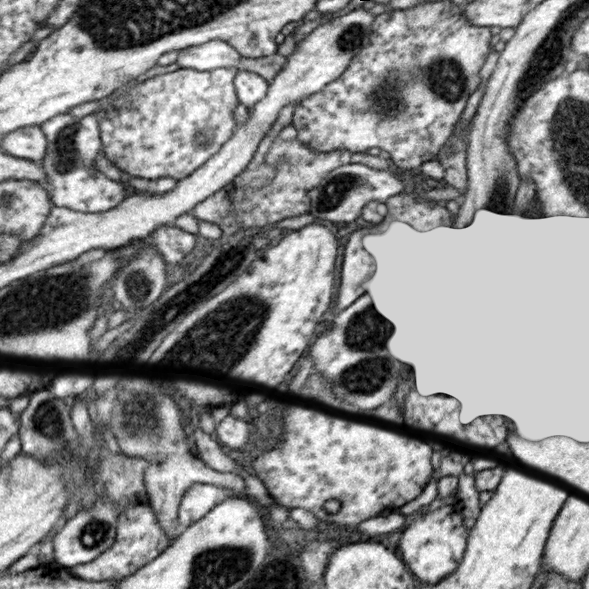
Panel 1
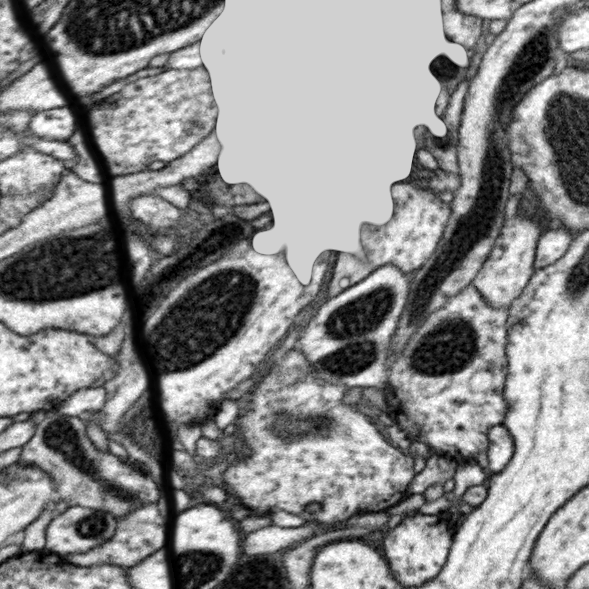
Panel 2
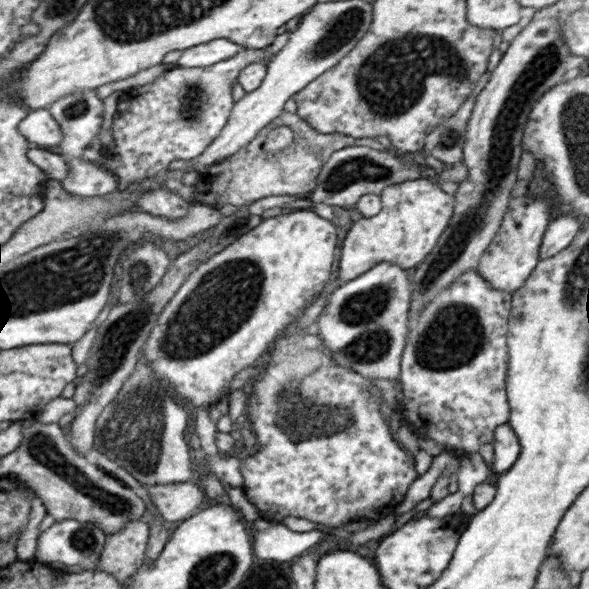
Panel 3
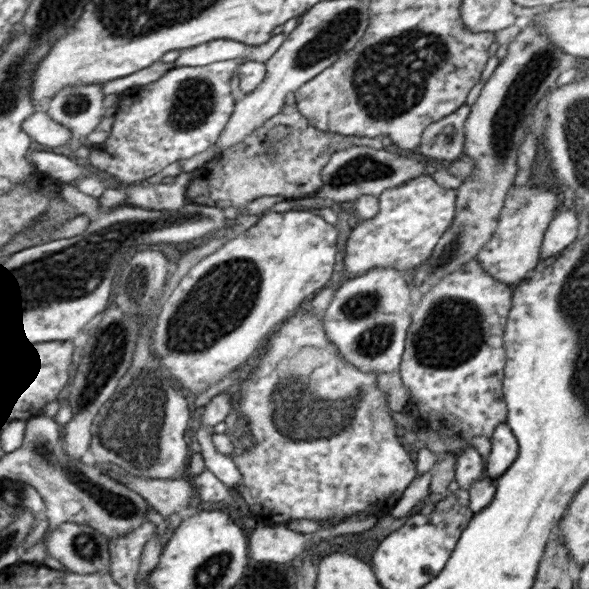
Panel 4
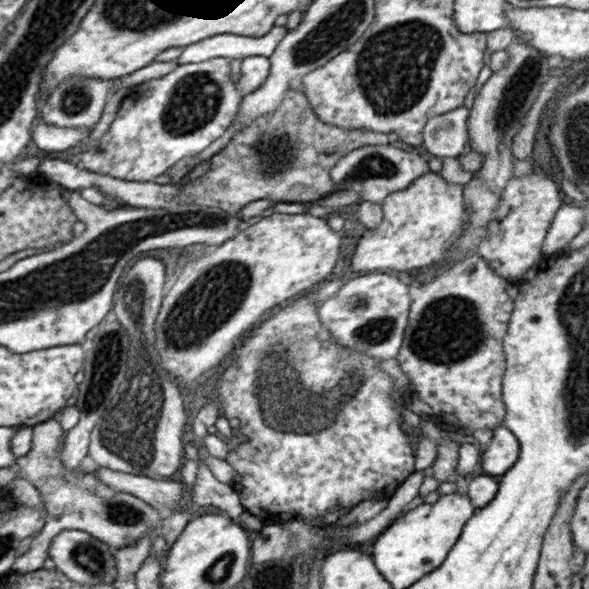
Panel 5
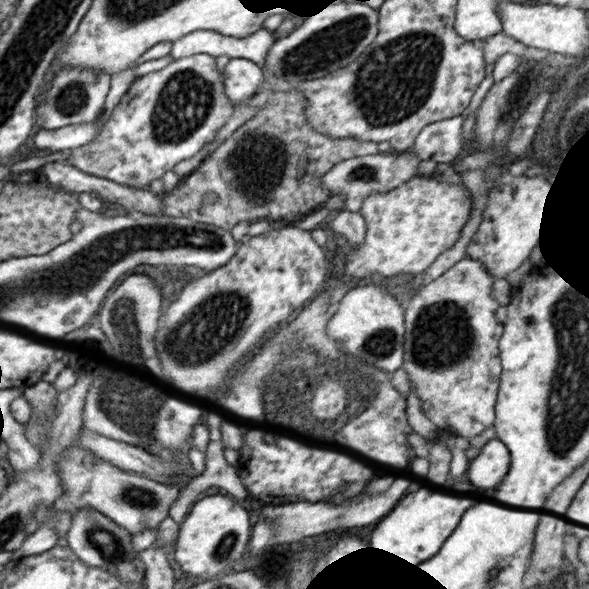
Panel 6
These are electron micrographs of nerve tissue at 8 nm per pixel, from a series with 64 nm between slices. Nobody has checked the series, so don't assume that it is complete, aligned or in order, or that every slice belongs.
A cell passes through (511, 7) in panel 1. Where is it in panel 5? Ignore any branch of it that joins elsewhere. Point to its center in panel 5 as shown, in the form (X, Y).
(479, 6)

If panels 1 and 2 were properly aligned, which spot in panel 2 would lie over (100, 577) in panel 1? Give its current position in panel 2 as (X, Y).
(96, 563)

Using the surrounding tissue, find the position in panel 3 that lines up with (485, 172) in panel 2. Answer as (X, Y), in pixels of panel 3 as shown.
(492, 169)

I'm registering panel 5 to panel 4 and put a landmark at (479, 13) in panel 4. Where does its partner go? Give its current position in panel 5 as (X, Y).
(477, 12)

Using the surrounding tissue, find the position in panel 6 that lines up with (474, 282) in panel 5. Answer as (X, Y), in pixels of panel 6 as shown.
(466, 289)

